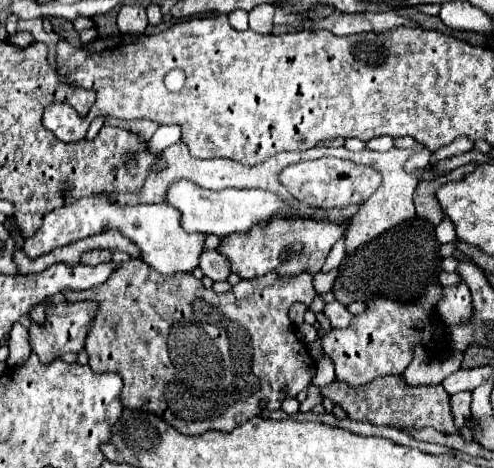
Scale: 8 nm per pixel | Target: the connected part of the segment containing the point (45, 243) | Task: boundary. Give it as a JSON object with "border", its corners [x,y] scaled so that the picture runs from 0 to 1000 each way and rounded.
{"border":[[[182,417],[166,425],[150,425],[130,434],[97,455],[93,476],[49,515],[45,536],[73,553],[89,541],[101,541],[113,528],[138,524],[146,515],[202,502],[219,489],[243,494],[259,506],[279,532],[287,558],[320,579],[324,588],[348,583],[385,583],[401,566],[401,549],[409,541],[413,502],[409,498],[381,498],[364,485],[364,455],[340,434],[275,434],[275,438],[243,438],[227,429],[219,417]]]}

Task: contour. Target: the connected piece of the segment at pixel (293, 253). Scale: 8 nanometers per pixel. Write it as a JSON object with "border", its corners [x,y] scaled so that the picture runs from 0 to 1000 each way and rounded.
{"border":[[[555,464],[543,476],[526,476],[518,485],[510,485],[510,494],[494,498],[494,502],[457,502],[449,506],[445,524],[441,524],[441,541],[449,541],[462,562],[466,562],[466,579],[478,583],[486,596],[514,596],[514,592],[530,592],[538,583],[563,583],[567,592],[595,592],[607,583],[644,583],[672,532],[672,524],[692,511],[700,502],[696,485],[688,476],[676,472],[640,472],[640,468],[611,468],[611,464]]]}

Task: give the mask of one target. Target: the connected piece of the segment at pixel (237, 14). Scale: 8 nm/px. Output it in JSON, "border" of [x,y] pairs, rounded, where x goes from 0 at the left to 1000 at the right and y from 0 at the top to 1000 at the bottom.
{"border":[[[474,24],[474,28],[462,28],[462,41],[466,41],[466,53],[470,53],[478,66],[502,62],[502,28],[498,28],[498,24]]]}

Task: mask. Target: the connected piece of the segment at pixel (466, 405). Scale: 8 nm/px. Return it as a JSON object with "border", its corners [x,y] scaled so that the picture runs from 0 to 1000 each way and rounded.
{"border":[[[949,835],[931,838],[911,848],[911,865],[915,870],[915,885],[923,904],[931,904],[931,917],[943,908],[947,891],[953,889],[951,863],[955,855],[955,840]]]}

